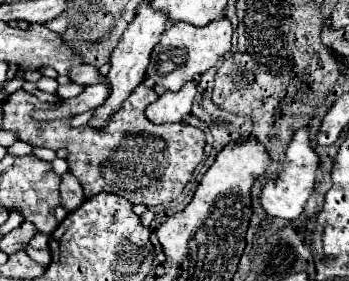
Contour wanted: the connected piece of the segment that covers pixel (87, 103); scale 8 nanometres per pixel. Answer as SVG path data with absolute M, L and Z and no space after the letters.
M107 83L89 85L89 87L85 87L85 91L81 95L67 99L59 109L55 109L55 111L35 111L33 117L35 119L57 119L61 115L79 115L83 111L89 111L89 109L103 105L107 101L109 93L111 93L111 87Z

